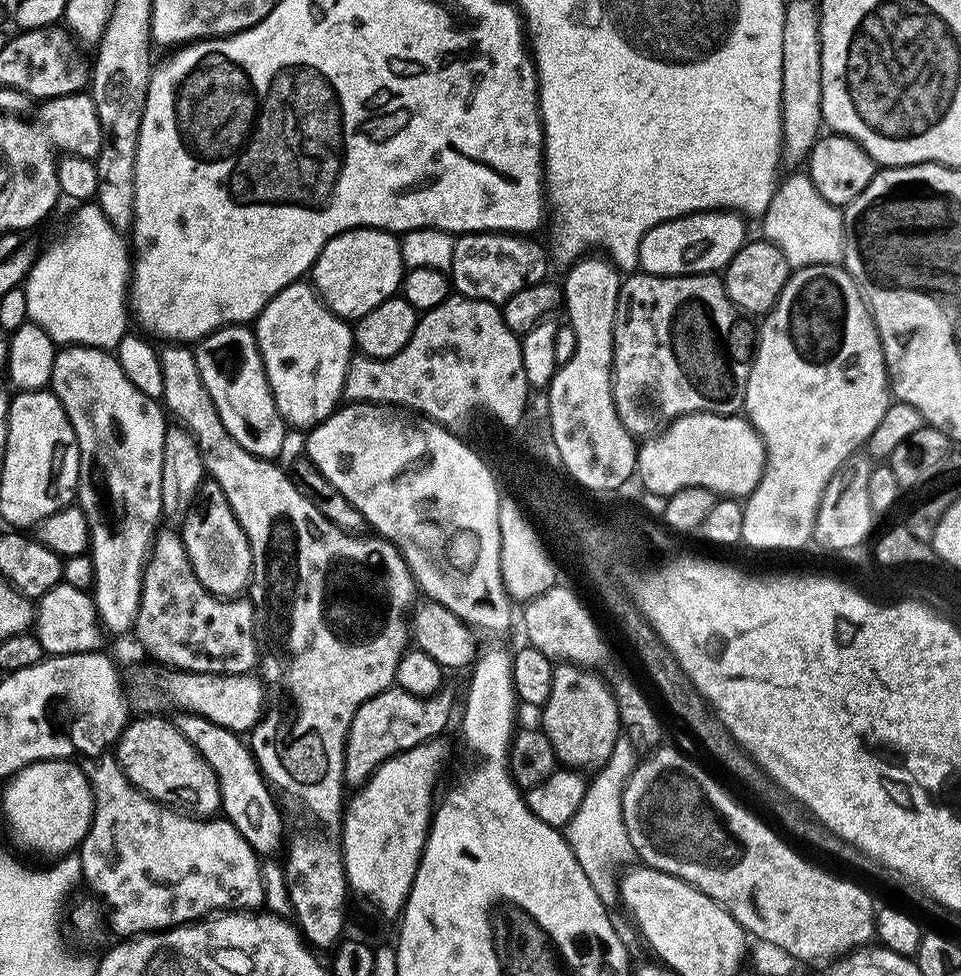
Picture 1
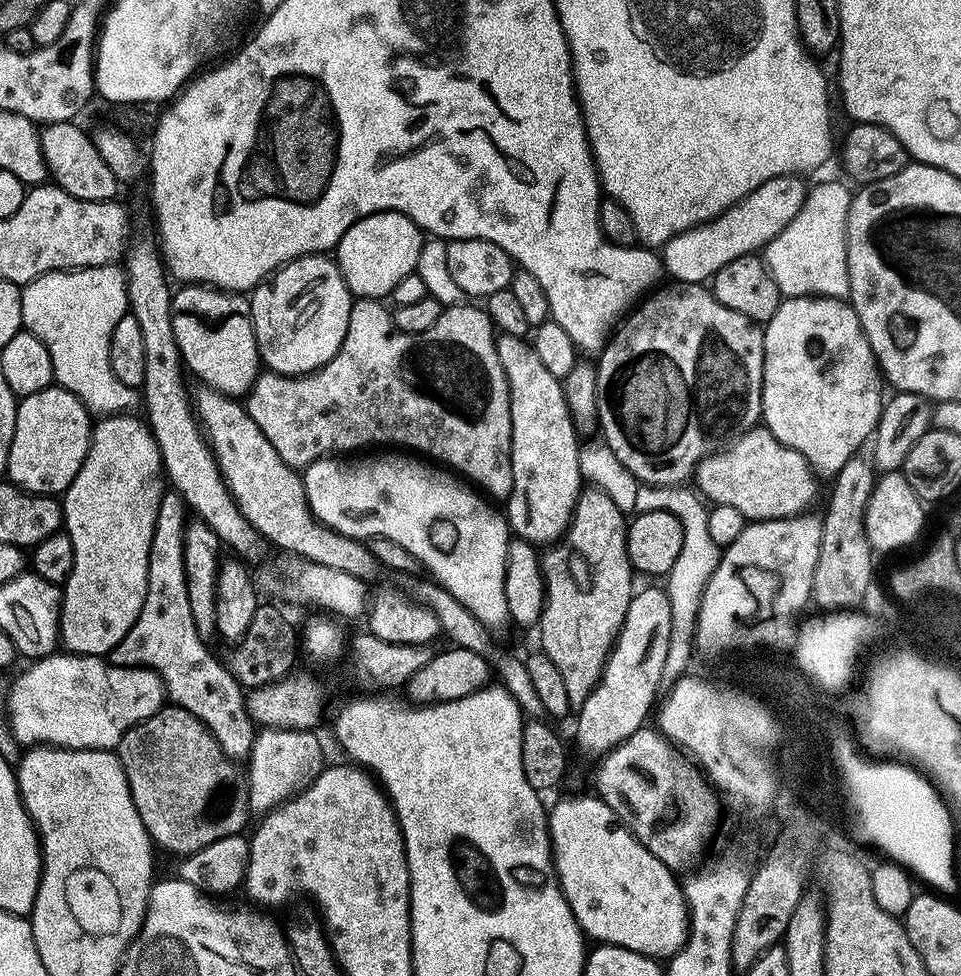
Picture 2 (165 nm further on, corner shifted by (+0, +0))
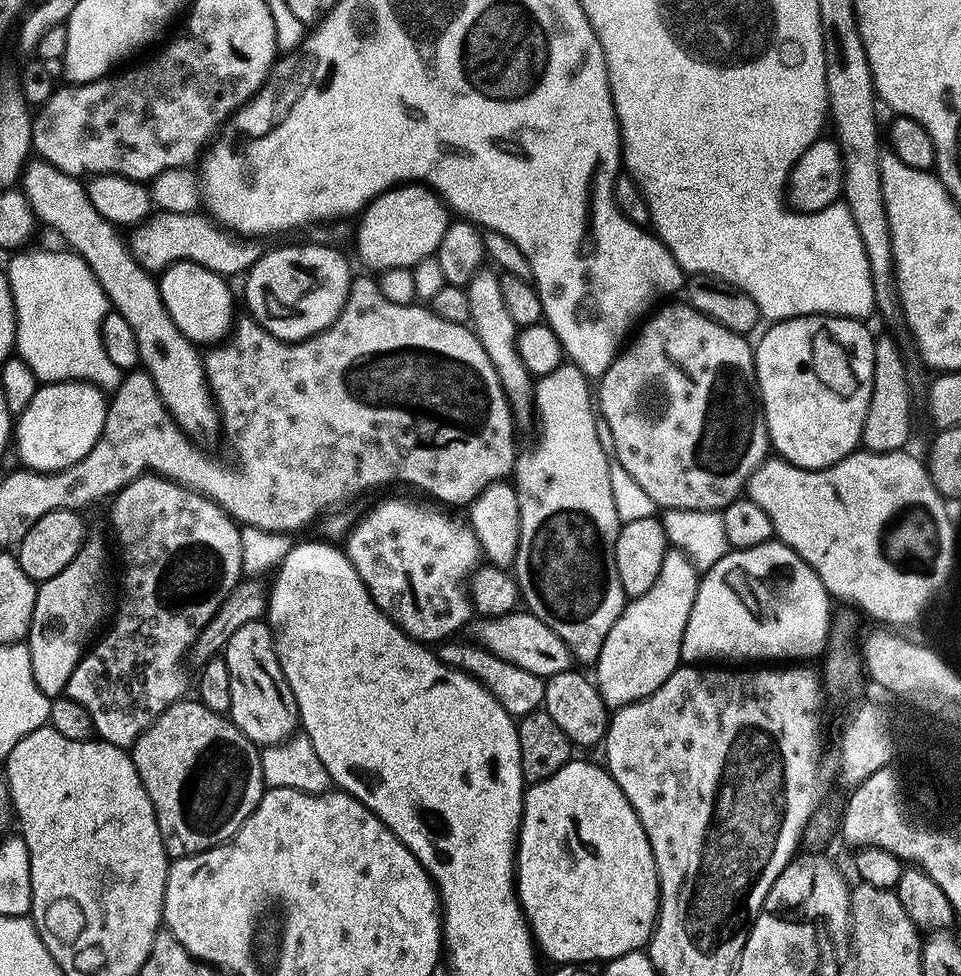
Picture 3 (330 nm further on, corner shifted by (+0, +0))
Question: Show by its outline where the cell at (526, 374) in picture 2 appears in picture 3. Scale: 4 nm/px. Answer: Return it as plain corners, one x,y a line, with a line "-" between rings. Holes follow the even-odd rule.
481,270
466,285
470,298
470,327
475,332
478,342
482,342
482,350
490,358
494,370
498,370
498,378
502,382
502,390
517,421
531,417
534,412
534,377
526,370
522,358
518,354
516,338
518,329
514,318
510,318
510,309
502,298
500,277
495,271

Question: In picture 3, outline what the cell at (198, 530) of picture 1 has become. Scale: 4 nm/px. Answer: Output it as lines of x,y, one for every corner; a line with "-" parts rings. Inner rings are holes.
263,619
238,626
222,653
230,670
230,706
232,723
257,746
281,744
297,735
300,711
284,677
272,630

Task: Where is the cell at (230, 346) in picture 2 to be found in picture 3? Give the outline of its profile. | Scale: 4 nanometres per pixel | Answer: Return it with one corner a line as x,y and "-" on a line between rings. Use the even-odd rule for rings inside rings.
183,260
180,264
172,264
158,276
162,302
174,320
178,329
197,346
215,346
231,333
234,327
232,316
232,292
228,289
229,281
216,272
206,270
202,266

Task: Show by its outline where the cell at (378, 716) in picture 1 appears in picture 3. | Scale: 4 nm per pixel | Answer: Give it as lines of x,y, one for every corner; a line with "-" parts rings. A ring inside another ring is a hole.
452,638
439,645
438,655
443,664
448,664
460,672
465,672
468,676
473,676
514,718
541,711
544,702
545,677
530,674
530,670
522,670
522,666
514,666
498,658
490,650
481,648
475,642
460,639

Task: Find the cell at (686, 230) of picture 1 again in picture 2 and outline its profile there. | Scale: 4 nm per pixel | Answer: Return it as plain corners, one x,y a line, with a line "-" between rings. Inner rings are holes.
800,174
775,176
758,186
749,196
730,206
715,220
695,224
679,232
662,245
662,268
673,281
682,284
704,284
711,281
726,262
759,253
802,210
810,191

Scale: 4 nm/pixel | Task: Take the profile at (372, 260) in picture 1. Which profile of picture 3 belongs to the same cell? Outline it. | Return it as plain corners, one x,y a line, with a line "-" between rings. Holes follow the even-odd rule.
409,182
376,197
367,208
363,209
359,220
360,226
354,230
356,252
366,267
376,268
377,273
382,273
391,268
412,268
418,262
435,257
442,242
442,234
446,234
450,223
450,209
431,188
420,182

